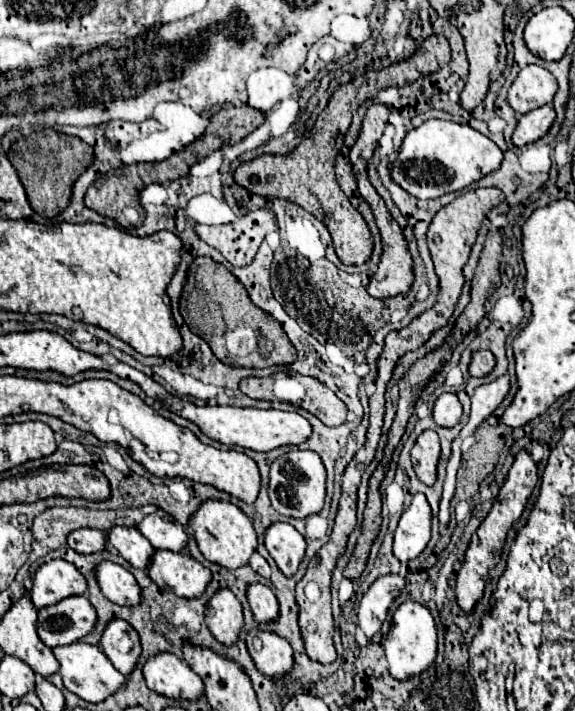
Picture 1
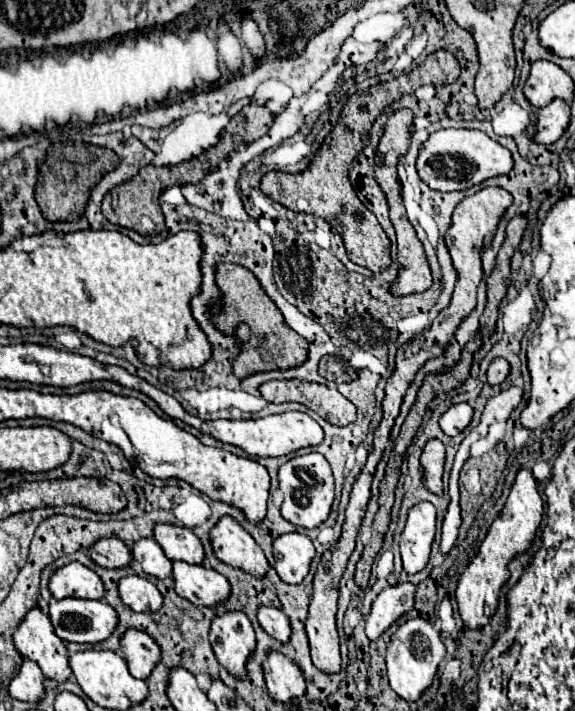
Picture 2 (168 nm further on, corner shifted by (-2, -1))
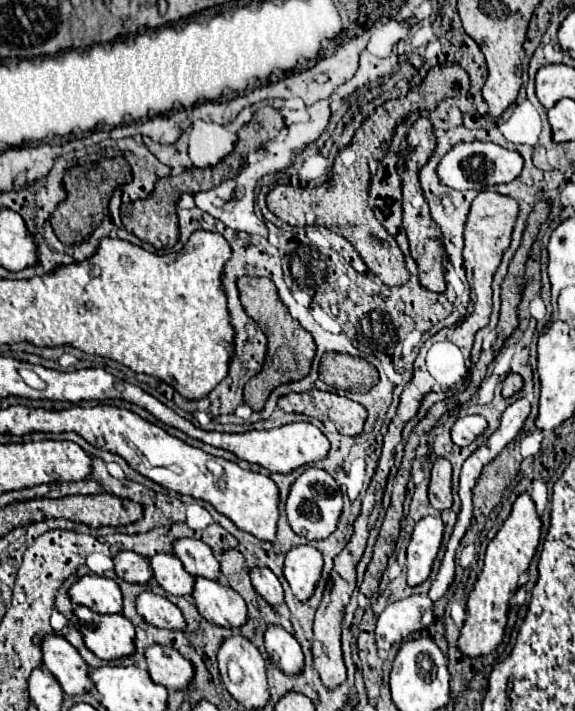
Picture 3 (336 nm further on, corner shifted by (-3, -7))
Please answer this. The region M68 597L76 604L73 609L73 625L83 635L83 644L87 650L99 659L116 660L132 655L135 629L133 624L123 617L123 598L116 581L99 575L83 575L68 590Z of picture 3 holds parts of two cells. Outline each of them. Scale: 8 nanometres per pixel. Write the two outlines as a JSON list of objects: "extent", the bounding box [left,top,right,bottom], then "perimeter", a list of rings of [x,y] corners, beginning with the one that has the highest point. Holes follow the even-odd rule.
[{"extent":[68,575,123,613],"perimeter":[[[83,575],[68,590],[76,605],[84,605],[97,613],[122,613],[123,598],[116,581],[99,575]]]},{"extent":[73,605,135,660],"perimeter":[[[84,605],[73,609],[73,625],[83,635],[87,650],[99,659],[116,660],[132,655],[135,629],[122,613],[97,613]]]}]

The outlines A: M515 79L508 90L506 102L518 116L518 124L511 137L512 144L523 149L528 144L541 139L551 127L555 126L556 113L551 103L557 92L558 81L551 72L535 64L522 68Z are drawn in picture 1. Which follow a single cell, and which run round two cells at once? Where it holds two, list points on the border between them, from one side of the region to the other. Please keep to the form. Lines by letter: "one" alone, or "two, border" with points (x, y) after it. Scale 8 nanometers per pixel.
A: two, border (550, 104), (546, 103), (518, 116)

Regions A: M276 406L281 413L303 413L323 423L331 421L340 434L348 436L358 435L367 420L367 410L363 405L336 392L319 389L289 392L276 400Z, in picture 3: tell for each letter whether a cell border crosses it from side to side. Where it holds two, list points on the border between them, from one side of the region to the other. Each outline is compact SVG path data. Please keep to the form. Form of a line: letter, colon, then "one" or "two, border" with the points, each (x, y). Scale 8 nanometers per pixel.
A: one

